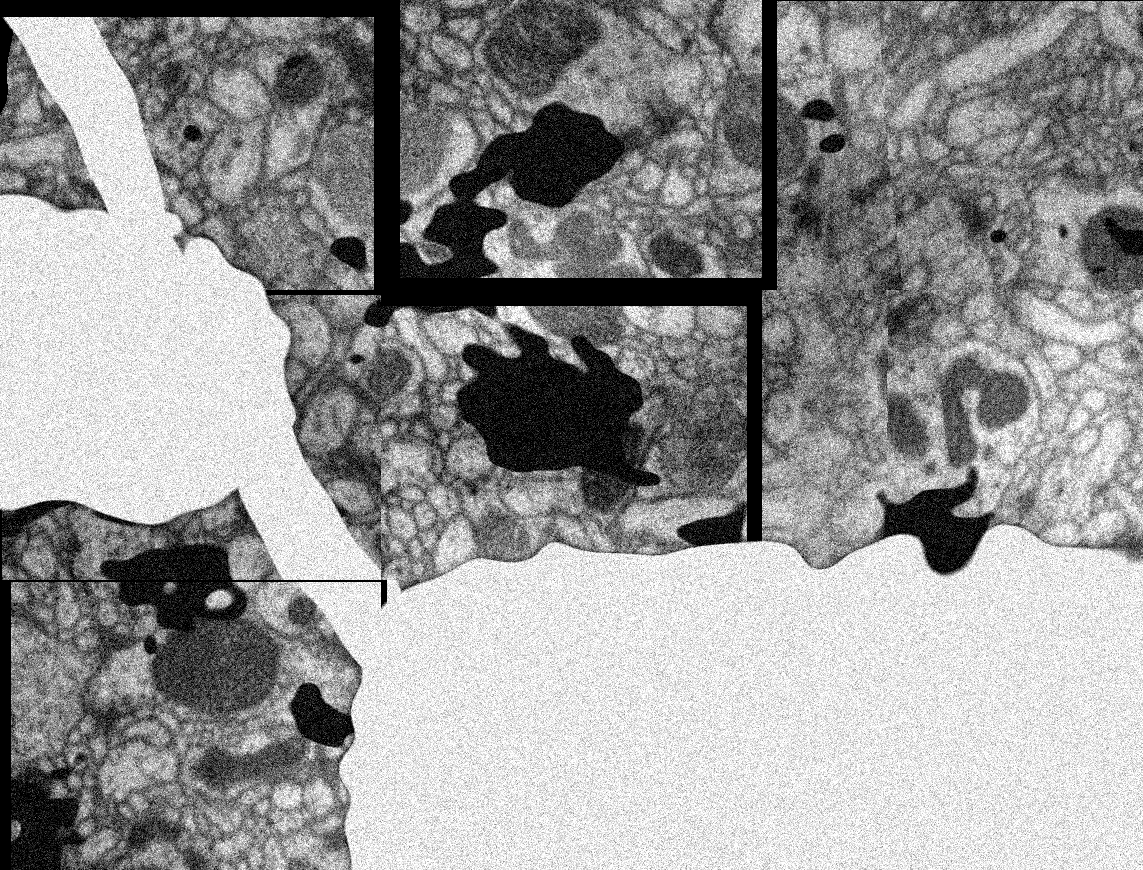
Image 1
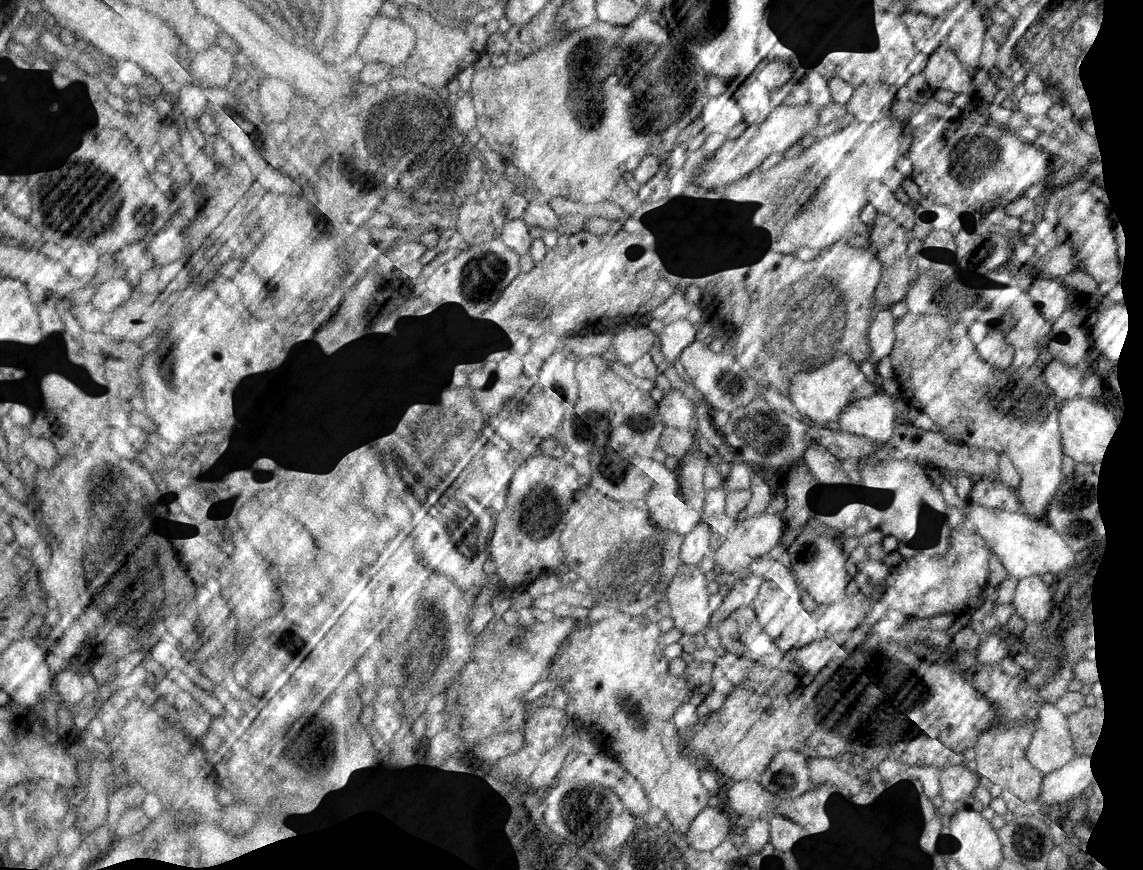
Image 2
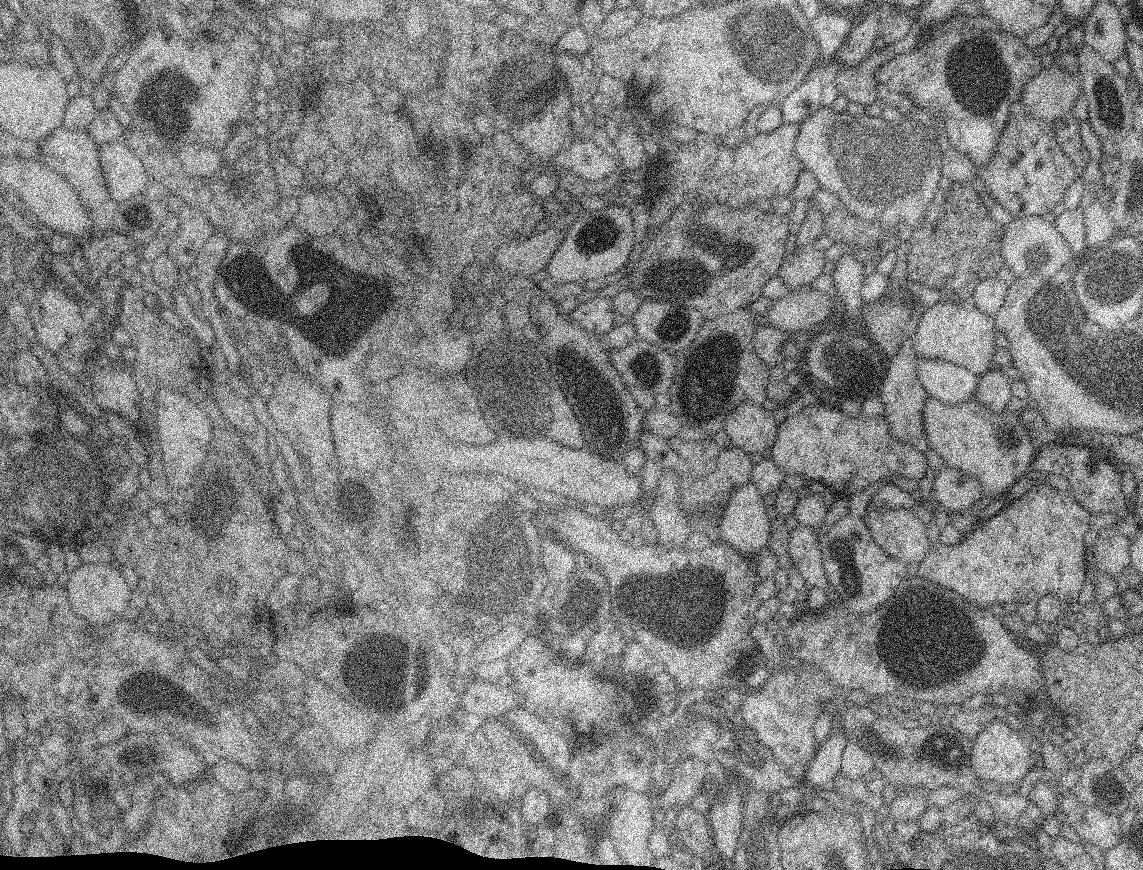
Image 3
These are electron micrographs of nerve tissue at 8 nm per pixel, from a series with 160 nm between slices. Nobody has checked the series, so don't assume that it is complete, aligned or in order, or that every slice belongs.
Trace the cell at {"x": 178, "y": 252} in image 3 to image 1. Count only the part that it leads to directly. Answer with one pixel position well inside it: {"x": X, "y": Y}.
{"x": 1064, "y": 358}

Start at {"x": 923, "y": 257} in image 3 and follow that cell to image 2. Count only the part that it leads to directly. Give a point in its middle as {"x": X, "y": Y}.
{"x": 888, "y": 240}

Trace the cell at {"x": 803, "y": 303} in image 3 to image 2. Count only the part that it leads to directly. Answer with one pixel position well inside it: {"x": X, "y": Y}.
{"x": 630, "y": 346}

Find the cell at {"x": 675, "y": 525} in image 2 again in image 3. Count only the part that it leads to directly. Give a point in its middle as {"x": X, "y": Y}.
{"x": 755, "y": 430}

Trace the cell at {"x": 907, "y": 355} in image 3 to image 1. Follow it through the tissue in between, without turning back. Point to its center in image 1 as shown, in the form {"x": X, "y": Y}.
{"x": 328, "y": 417}

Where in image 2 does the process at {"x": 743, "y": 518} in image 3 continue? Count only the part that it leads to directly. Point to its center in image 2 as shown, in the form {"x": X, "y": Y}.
{"x": 690, "y": 595}

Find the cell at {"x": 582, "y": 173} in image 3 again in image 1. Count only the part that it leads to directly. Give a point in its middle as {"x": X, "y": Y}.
{"x": 675, "y": 191}

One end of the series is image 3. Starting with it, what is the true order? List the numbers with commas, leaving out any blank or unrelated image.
3, 1, 2

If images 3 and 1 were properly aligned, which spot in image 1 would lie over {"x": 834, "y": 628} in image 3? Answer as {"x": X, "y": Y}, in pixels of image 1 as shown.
{"x": 319, "y": 662}

